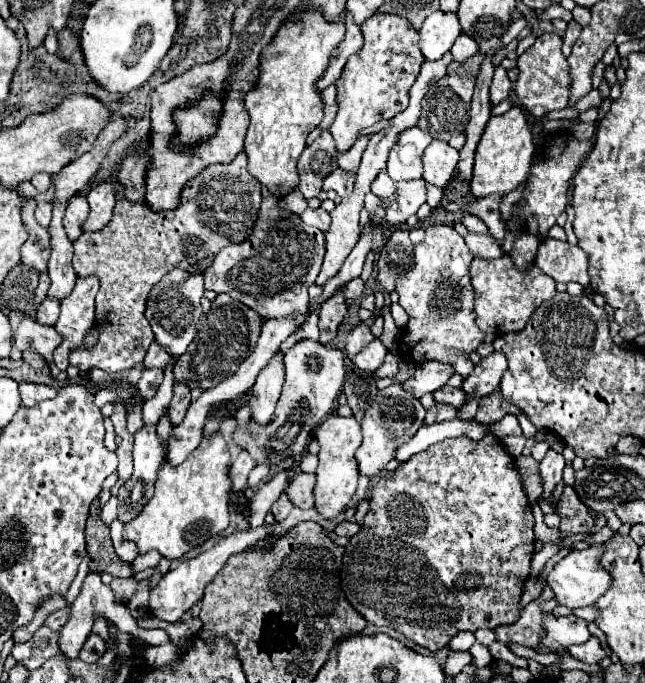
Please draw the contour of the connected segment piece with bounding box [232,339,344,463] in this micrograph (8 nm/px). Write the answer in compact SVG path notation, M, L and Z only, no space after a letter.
M304 339L296 343L284 357L286 381L282 385L280 399L272 421L266 427L258 427L252 419L246 427L236 427L232 441L248 451L256 463L280 463L288 457L298 457L306 451L310 433L324 421L334 409L334 401L344 385L344 353L324 347L318 341Z

